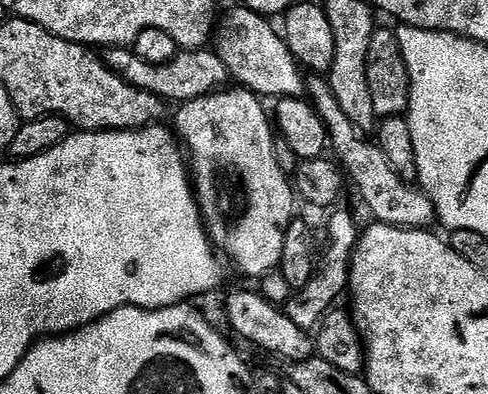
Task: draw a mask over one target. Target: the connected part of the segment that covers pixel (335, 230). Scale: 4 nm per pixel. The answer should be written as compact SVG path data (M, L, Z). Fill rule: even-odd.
M337 209L330 215L328 222L328 246L324 248L322 263L308 286L304 287L295 296L286 301L284 311L288 318L301 329L311 331L315 329L328 314L330 306L345 292L349 287L350 264L354 255L355 246L358 244L360 228L357 228L353 216Z

